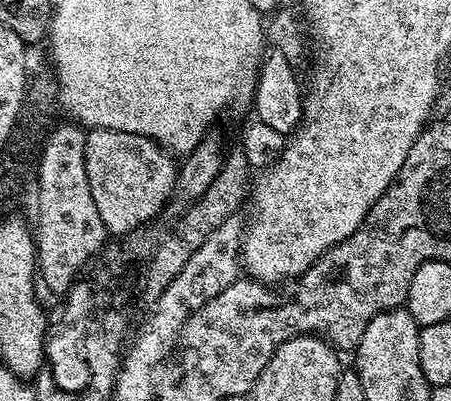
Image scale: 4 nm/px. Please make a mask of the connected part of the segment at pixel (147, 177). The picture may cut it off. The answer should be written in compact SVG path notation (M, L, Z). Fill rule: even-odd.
M96 127L90 128L85 134L87 183L91 183L91 195L95 198L95 207L99 207L105 232L112 236L114 233L114 238L136 234L148 221L153 221L161 212L166 212L167 202L172 198L173 188L177 186L178 168L178 162L166 150L141 135Z

